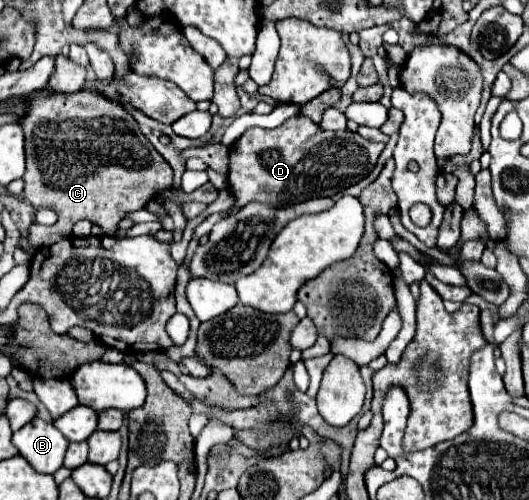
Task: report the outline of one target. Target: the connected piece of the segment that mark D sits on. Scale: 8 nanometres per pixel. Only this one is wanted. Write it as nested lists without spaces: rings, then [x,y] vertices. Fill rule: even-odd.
[[[304,115],[288,119],[288,123],[276,129],[254,127],[230,147],[228,189],[236,197],[236,203],[228,209],[228,215],[234,215],[246,203],[252,203],[252,201],[268,203],[272,207],[288,207],[288,205],[296,205],[296,203],[316,199],[316,197],[332,197],[340,193],[342,189],[362,181],[376,167],[376,161],[382,149],[384,149],[384,143],[366,141],[364,137],[352,131],[336,131],[336,133],[324,131],[316,123],[306,119]]]

